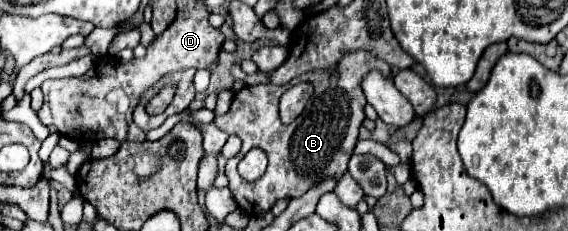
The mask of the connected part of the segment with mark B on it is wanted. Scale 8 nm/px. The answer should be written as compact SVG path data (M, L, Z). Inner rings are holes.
M354 51L340 61L340 77L310 71L292 79L292 85L300 83L300 79L314 85L314 97L292 125L284 125L278 117L278 99L288 85L244 87L234 95L230 111L216 117L214 125L226 133L236 133L242 139L242 151L226 163L226 177L230 179L228 187L242 211L248 215L260 215L270 211L278 199L300 197L320 183L320 179L340 179L340 175L344 175L358 141L358 129L366 117L366 99L360 89L360 79L364 79L368 71L380 71L384 77L392 77L388 63L372 57L368 51ZM250 147L260 147L268 155L268 169L256 181L246 181L236 169L238 161Z

